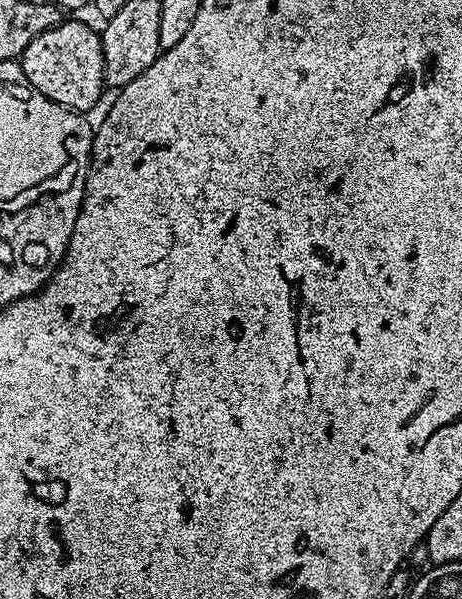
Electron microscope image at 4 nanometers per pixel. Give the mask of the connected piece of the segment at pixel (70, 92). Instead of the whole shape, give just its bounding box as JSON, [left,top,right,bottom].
[19,19,106,113]

